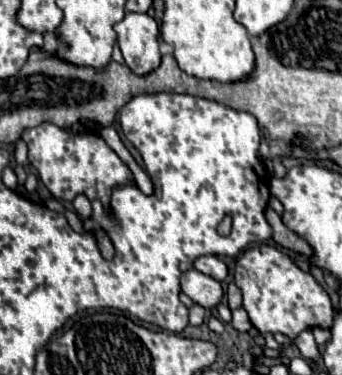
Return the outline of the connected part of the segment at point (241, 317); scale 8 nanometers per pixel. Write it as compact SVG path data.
M235 309L233 311L233 321L231 325L237 329L237 331L249 331L251 329L251 321L249 321L249 315L245 309Z

